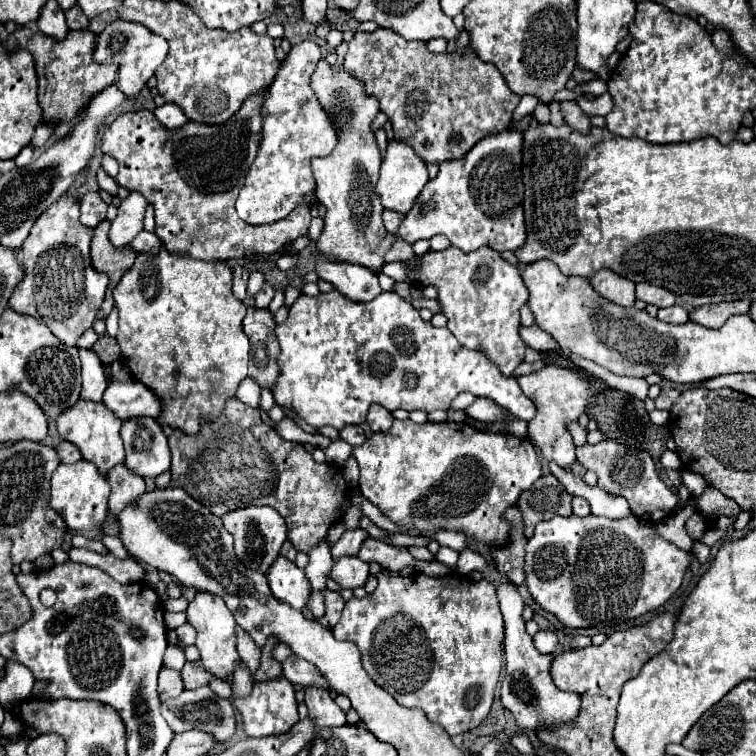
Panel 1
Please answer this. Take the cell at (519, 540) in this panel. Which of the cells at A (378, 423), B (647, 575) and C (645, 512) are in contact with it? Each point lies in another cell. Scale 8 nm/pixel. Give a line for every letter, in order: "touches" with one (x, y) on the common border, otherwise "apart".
A: apart
B: touches (524, 560)
C: apart

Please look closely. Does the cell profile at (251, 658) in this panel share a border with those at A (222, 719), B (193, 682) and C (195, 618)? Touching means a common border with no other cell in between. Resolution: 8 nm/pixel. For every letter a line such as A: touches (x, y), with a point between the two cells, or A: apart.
A: apart
B: apart
C: touches (235, 644)

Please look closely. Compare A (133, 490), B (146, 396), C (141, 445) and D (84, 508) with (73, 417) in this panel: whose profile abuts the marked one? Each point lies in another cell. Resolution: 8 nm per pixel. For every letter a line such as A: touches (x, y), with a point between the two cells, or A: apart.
A: touches (115, 465)
B: touches (111, 410)
C: touches (122, 441)
D: touches (95, 465)

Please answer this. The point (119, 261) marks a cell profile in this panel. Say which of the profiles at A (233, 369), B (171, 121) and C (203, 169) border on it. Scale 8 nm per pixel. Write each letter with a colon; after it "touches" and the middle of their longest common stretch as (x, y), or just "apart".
A: touches (120, 279)
B: apart
C: apart

